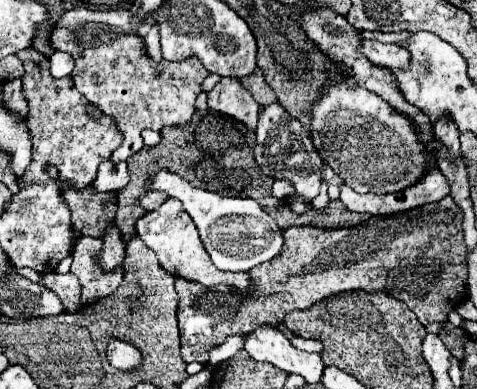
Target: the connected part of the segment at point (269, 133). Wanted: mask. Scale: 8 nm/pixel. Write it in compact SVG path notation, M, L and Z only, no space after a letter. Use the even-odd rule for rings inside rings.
M277 101L271 105L265 105L259 113L259 125L257 125L257 147L255 147L255 159L265 175L271 175L275 179L289 179L295 185L297 195L305 197L307 201L315 199L319 195L321 185L321 157L313 149L313 141L309 133L303 129L303 125L291 117Z

